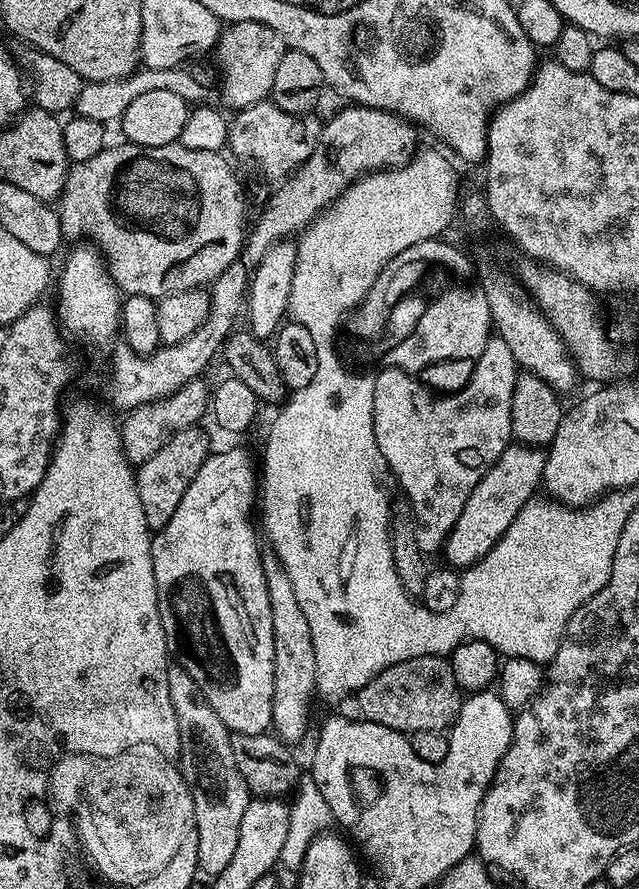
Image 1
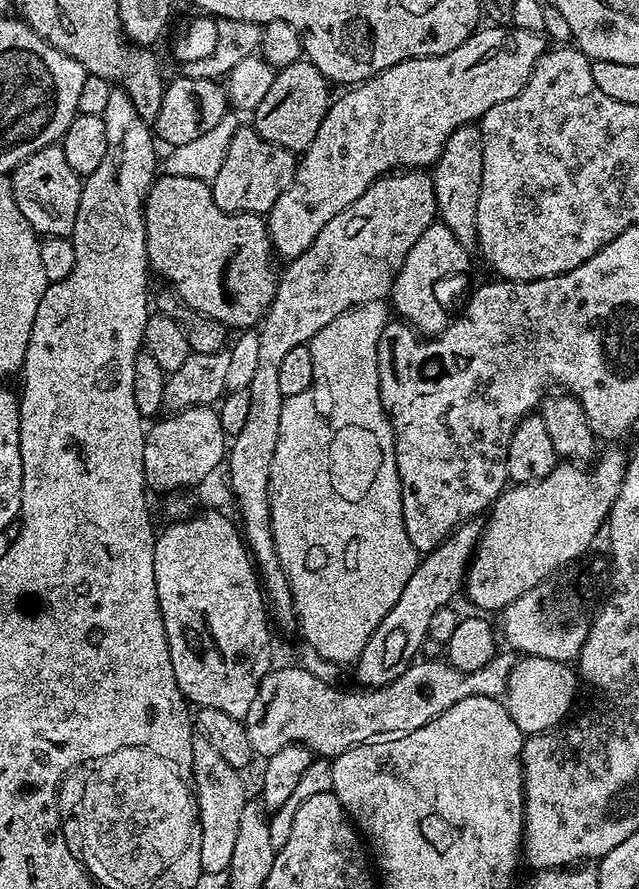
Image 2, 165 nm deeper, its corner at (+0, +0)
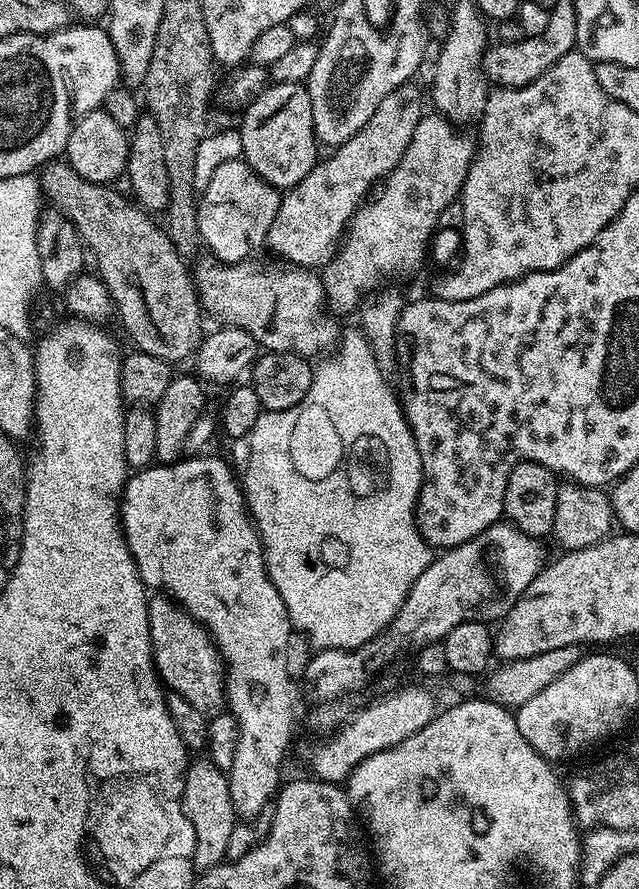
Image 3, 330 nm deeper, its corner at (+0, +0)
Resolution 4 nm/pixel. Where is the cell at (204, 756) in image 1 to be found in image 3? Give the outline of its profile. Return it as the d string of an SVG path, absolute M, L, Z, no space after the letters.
M210 758L204 760L193 759L184 773L184 787L182 789L182 807L186 818L190 818L190 826L194 826L196 845L190 857L193 869L203 870L212 868L216 864L225 863L229 855L228 847L232 844L232 831L236 828L238 817L236 807L230 798L228 773L219 768Z

